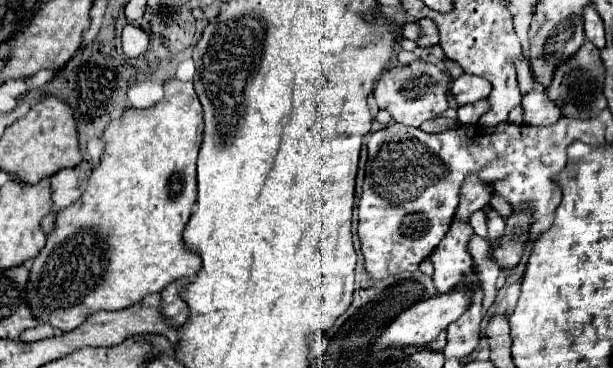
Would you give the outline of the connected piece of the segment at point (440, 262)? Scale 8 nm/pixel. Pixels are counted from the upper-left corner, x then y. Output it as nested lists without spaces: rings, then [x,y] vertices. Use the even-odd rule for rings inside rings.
[[[454,220],[448,236],[440,242],[440,248],[432,252],[430,260],[434,264],[434,284],[440,294],[456,288],[464,278],[476,280],[472,274],[472,256],[468,254],[468,240],[474,230],[466,220]]]

